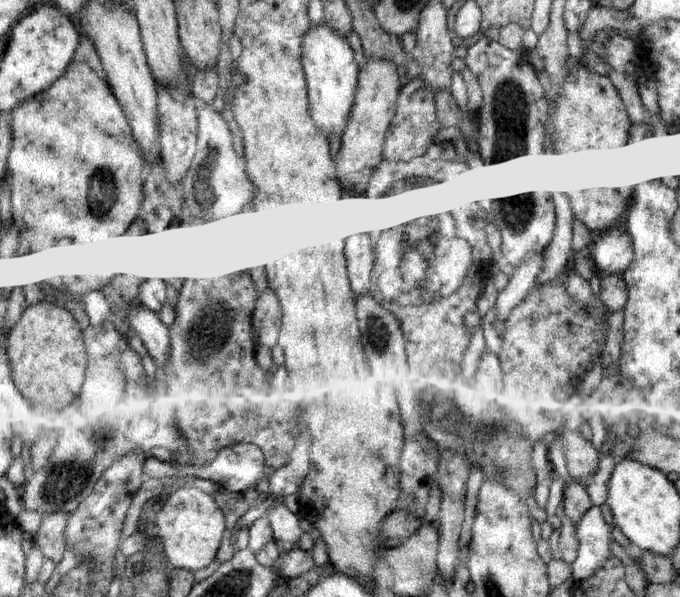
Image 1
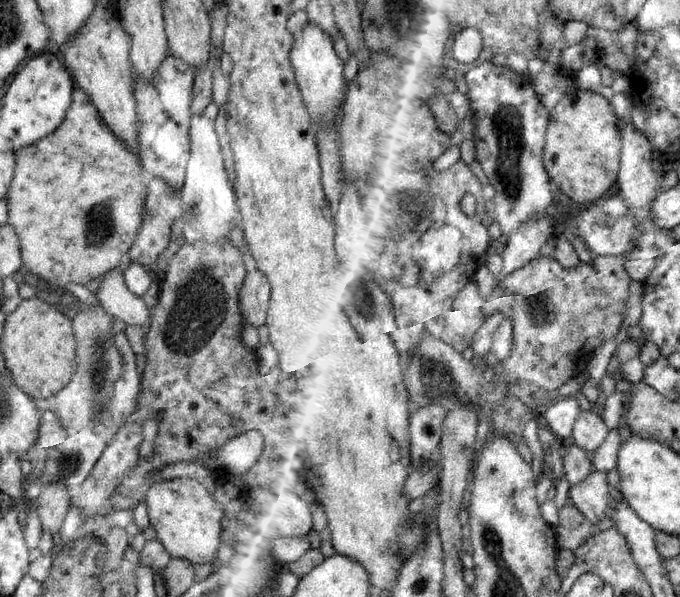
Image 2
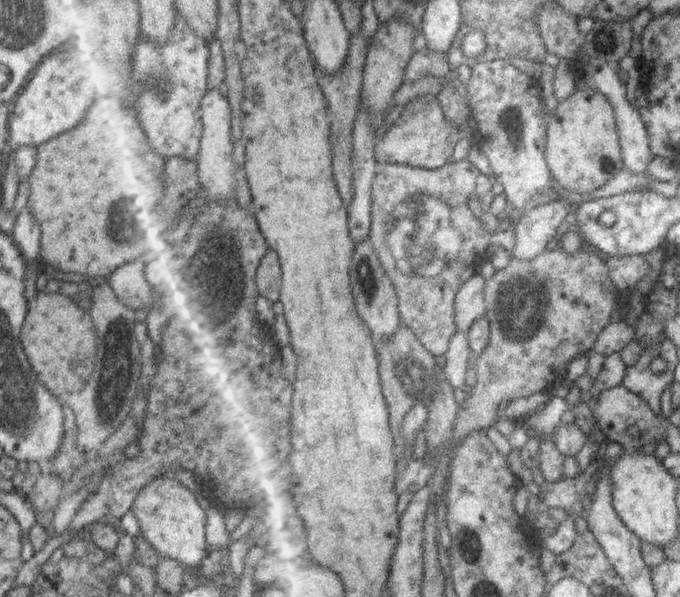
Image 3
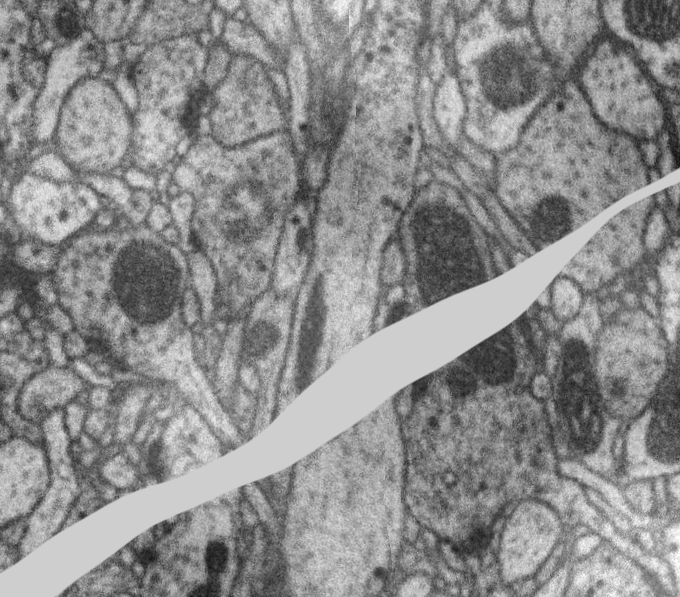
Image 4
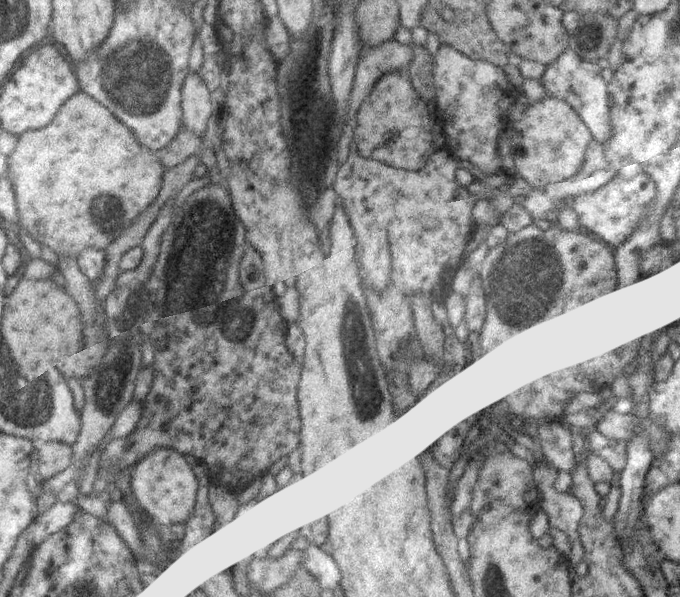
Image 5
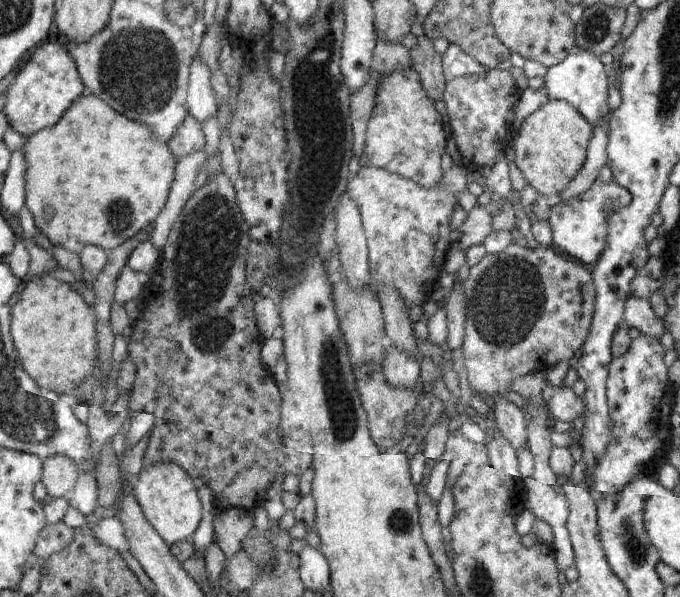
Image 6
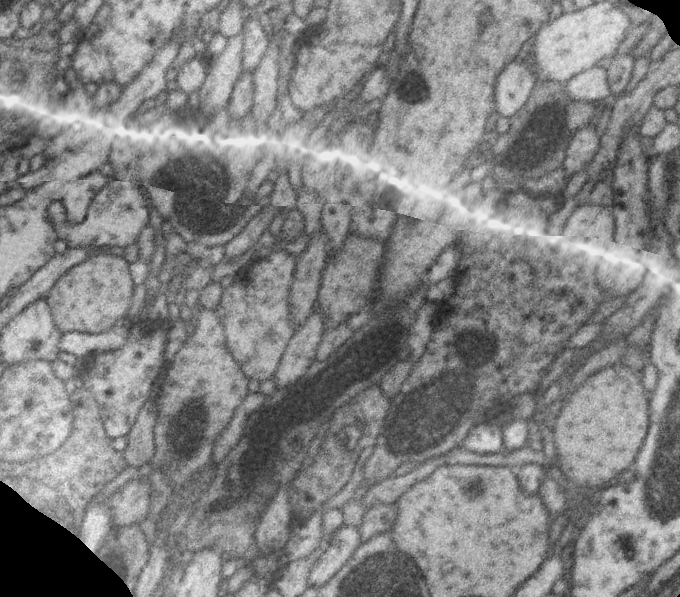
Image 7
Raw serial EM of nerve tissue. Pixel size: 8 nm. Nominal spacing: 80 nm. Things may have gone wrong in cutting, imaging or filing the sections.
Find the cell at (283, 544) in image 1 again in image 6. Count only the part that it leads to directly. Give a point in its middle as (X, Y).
(316, 573)

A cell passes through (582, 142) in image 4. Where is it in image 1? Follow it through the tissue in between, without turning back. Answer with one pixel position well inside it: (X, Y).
(75, 168)

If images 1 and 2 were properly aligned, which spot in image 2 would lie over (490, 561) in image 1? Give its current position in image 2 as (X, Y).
(495, 525)

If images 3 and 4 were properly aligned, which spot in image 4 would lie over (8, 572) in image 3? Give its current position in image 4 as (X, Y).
(676, 581)

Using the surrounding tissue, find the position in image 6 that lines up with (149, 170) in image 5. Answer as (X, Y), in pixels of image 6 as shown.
(156, 170)

